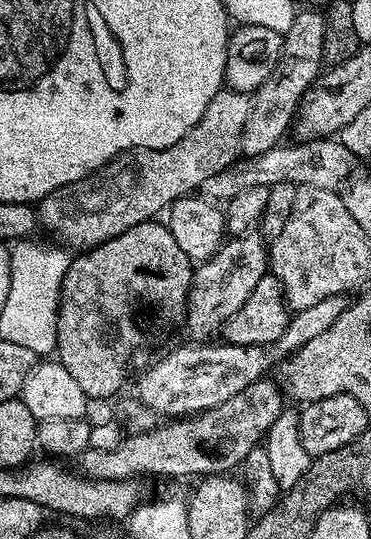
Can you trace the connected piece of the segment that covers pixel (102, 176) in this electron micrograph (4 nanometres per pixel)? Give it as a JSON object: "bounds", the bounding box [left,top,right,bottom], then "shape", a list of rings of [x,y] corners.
{"bounds":[39,87,250,251],"shape":[[[222,87],[215,99],[207,103],[203,119],[199,119],[179,143],[166,149],[134,149],[121,153],[90,177],[44,197],[39,203],[40,228],[54,233],[56,240],[70,250],[88,251],[139,223],[164,214],[173,201],[200,190],[205,179],[238,160],[250,100],[250,94]]]}

